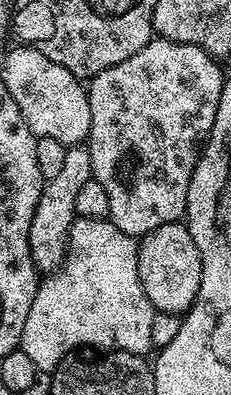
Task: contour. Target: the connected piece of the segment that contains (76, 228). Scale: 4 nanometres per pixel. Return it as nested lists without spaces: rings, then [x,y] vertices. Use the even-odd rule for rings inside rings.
[[[79,218],[72,223],[68,230],[68,243],[66,245],[66,255],[64,263],[51,273],[41,283],[40,289],[36,292],[34,303],[30,308],[29,317],[26,318],[25,329],[22,332],[19,349],[33,359],[34,364],[39,373],[50,374],[55,371],[57,365],[64,359],[67,359],[73,352],[72,350],[82,346],[92,346],[105,351],[120,351],[134,353],[138,355],[147,355],[148,350],[153,347],[151,339],[151,325],[155,316],[155,308],[148,298],[146,298],[146,290],[142,286],[142,282],[138,278],[138,244],[130,234],[126,234],[122,230],[118,230],[118,226],[114,226],[111,220],[105,218],[103,220],[81,220]]]

